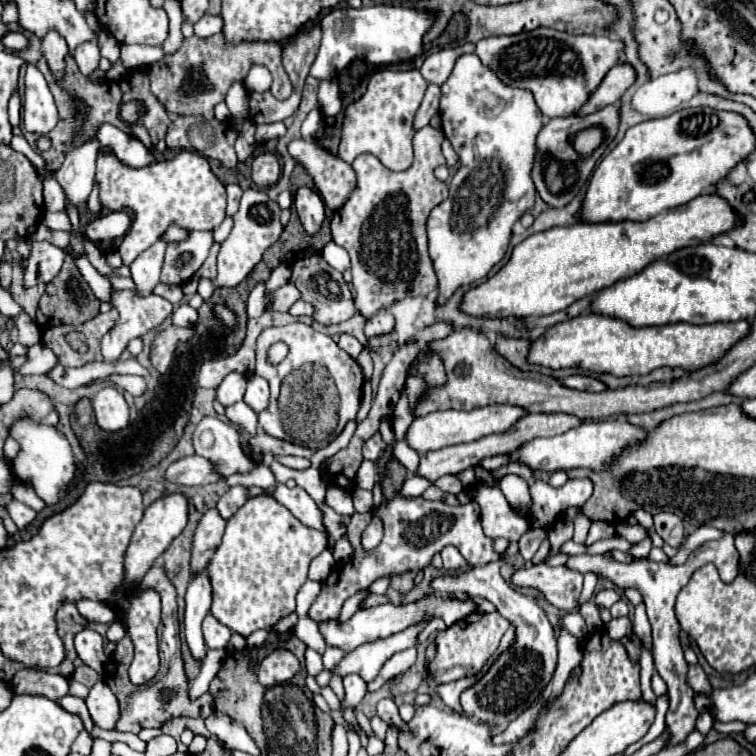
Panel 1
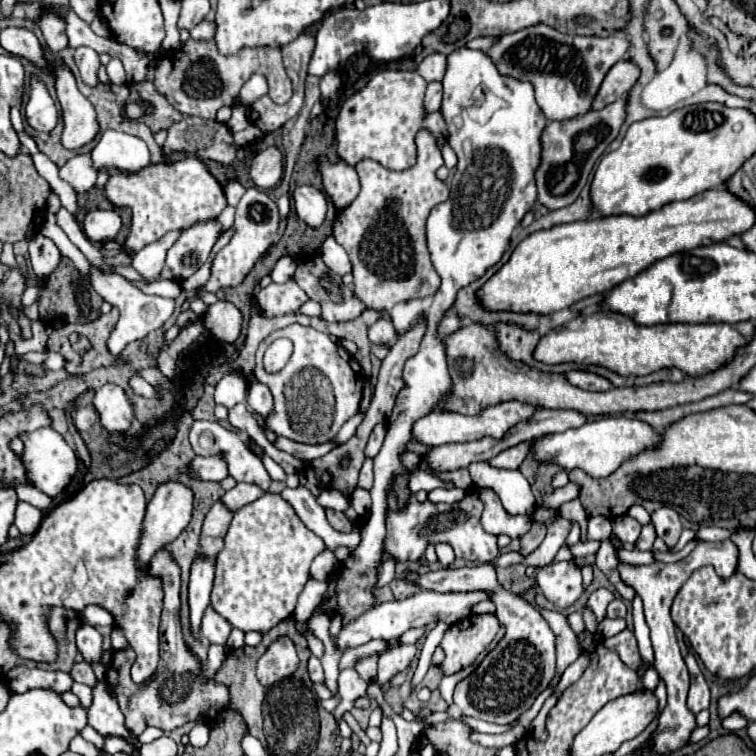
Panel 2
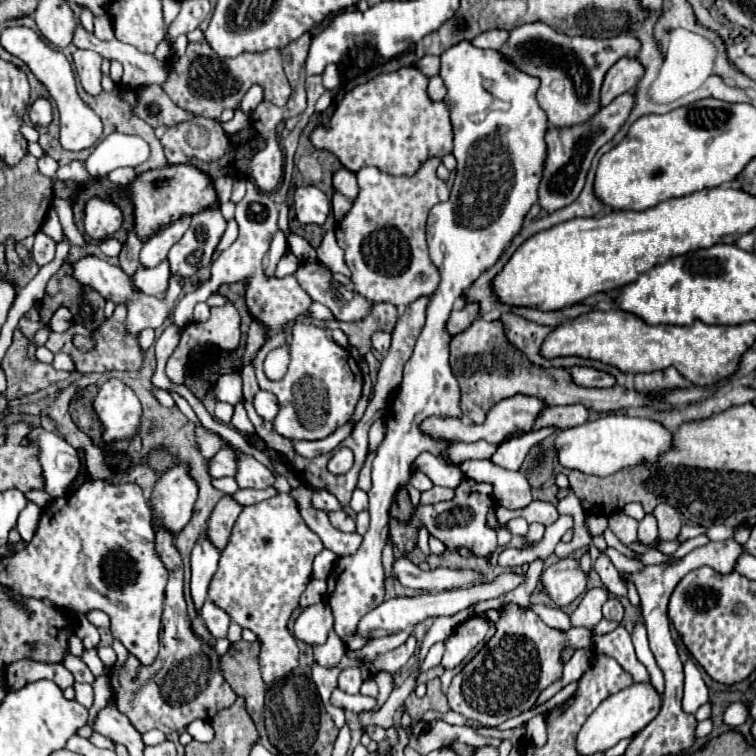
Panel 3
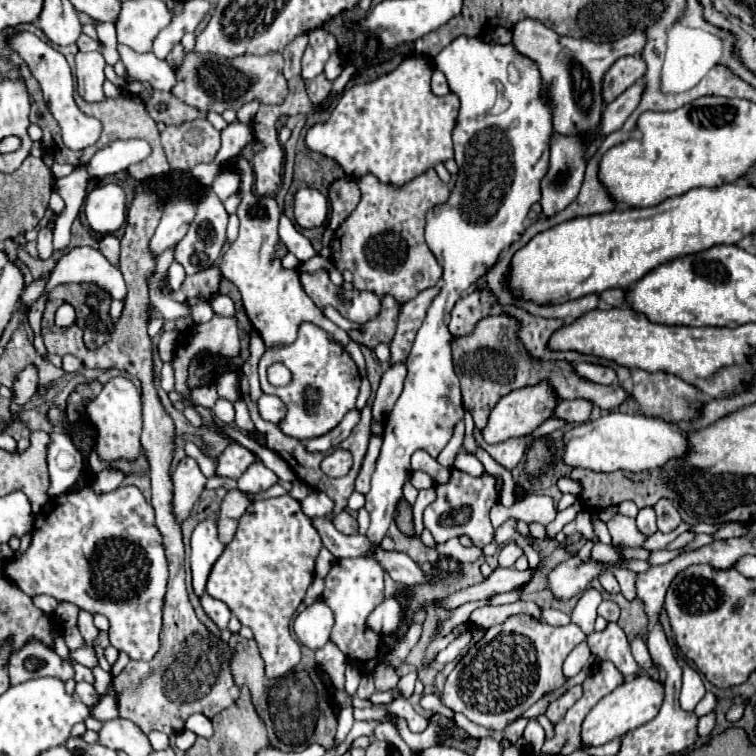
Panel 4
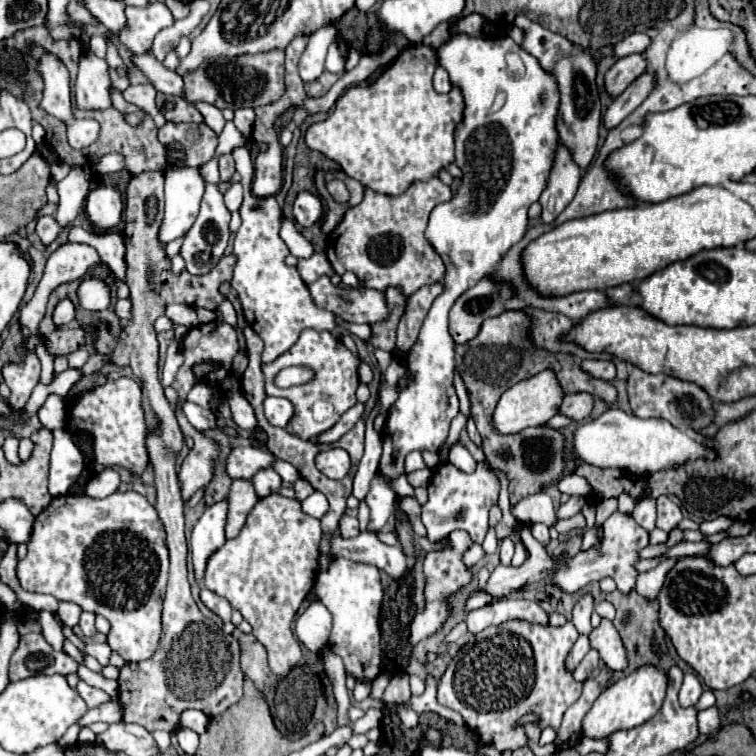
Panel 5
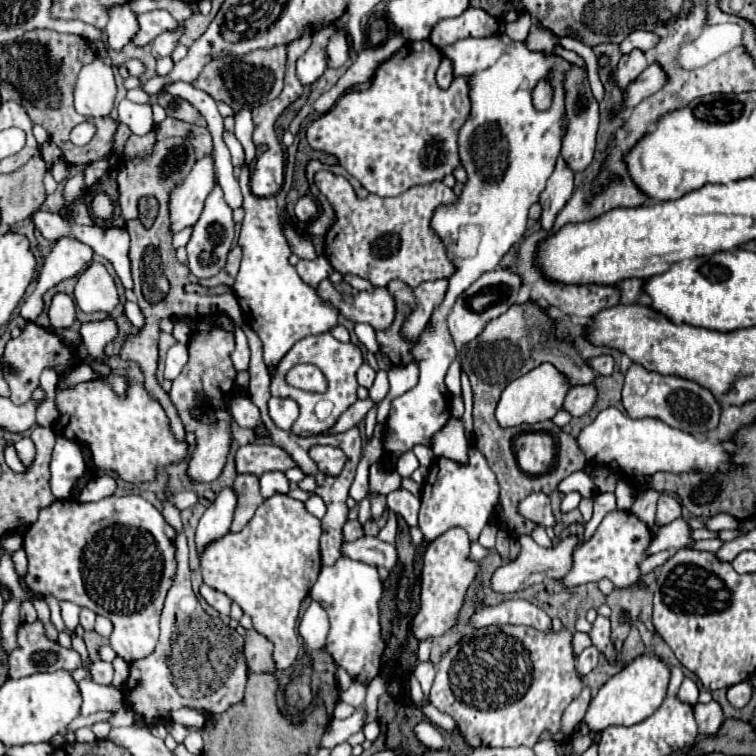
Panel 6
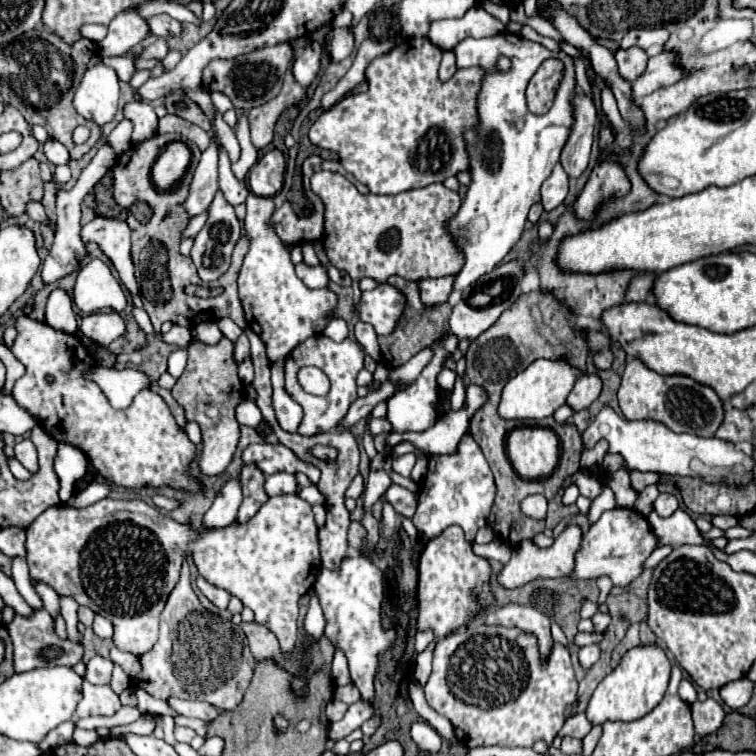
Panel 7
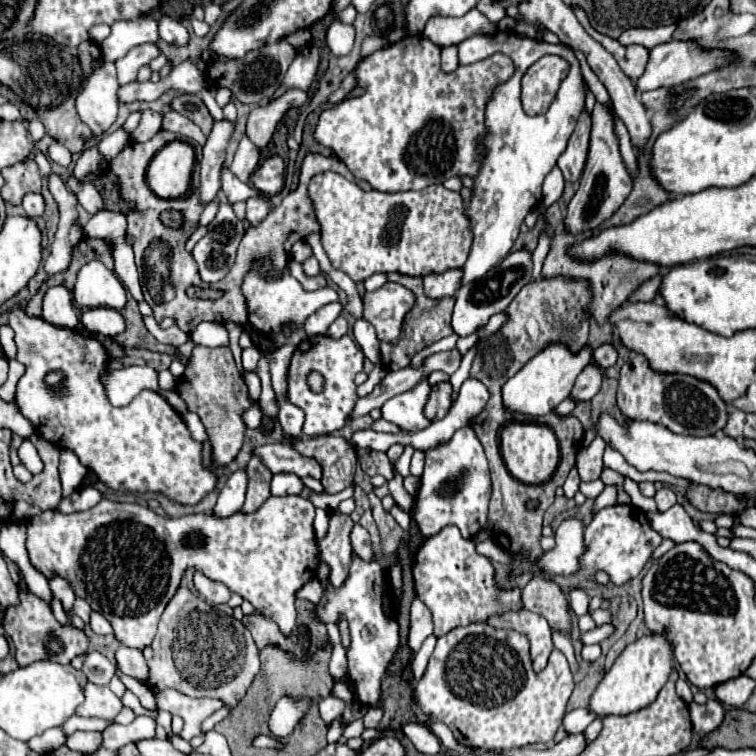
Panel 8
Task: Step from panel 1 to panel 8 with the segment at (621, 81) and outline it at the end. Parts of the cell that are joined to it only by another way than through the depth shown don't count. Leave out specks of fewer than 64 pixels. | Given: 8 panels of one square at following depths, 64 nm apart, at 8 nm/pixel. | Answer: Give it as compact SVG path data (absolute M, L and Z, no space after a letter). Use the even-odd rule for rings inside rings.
M574 6L574 16L578 18L578 22L584 26L584 30L596 40L600 42L618 62L618 66L622 68L622 72L630 78L630 80L638 80L644 70L646 70L646 64L648 64L648 50L644 46L622 46L618 40L610 38L610 36L604 36L600 32L596 32L590 22L588 22L588 16L586 12L580 8L580 6Z

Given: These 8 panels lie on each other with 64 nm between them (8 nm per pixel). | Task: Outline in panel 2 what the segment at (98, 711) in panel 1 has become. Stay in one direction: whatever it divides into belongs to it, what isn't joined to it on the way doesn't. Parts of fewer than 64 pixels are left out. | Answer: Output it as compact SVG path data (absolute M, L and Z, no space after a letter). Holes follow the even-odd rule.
M98 682L94 686L94 700L88 708L88 724L102 736L118 736L132 744L134 734L124 724L124 714L114 700L114 692L106 686L106 682Z

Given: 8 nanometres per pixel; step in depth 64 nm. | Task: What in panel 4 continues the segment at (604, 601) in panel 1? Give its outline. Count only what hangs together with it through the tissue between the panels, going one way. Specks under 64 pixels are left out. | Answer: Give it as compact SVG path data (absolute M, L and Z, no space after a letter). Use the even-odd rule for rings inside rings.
M590 588L590 590L586 590L586 592L580 596L576 608L572 610L572 616L570 616L572 622L574 622L576 626L580 626L580 630L582 630L586 636L594 630L596 608L598 608L600 602L602 602L600 592L594 590L594 588Z

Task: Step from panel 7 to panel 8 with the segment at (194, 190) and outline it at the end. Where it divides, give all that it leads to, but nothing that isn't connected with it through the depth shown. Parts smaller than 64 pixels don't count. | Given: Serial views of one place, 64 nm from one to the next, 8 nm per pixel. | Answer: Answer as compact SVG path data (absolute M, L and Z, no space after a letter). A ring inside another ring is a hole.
M218 120L204 144L204 154L200 162L200 198L202 202L212 202L220 190L220 172L226 160L226 150L232 138L236 122Z

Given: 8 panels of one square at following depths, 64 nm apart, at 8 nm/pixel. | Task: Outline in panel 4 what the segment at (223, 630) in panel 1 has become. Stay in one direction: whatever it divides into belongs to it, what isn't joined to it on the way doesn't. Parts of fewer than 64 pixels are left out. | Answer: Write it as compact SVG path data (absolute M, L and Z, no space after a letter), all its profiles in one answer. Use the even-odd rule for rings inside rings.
M202 594L202 596L200 596L200 604L202 604L202 608L206 610L206 614L218 624L220 630L224 630L224 628L228 626L228 620L230 620L230 608L228 608L222 600L212 598L210 594Z

